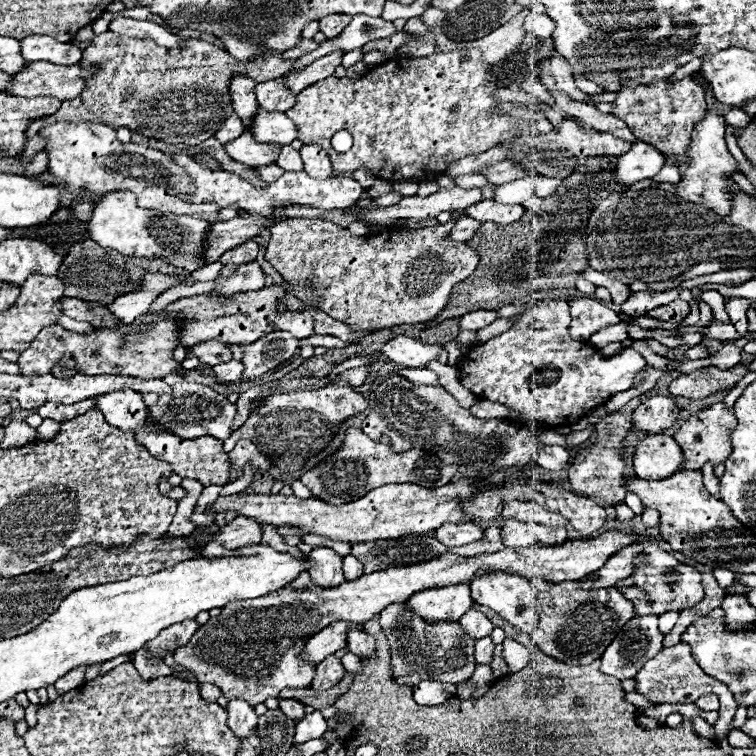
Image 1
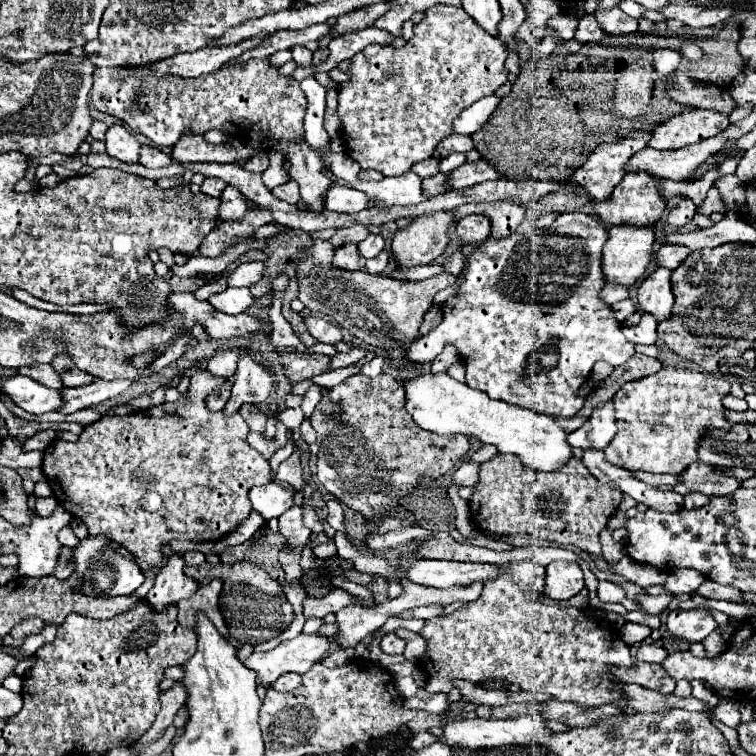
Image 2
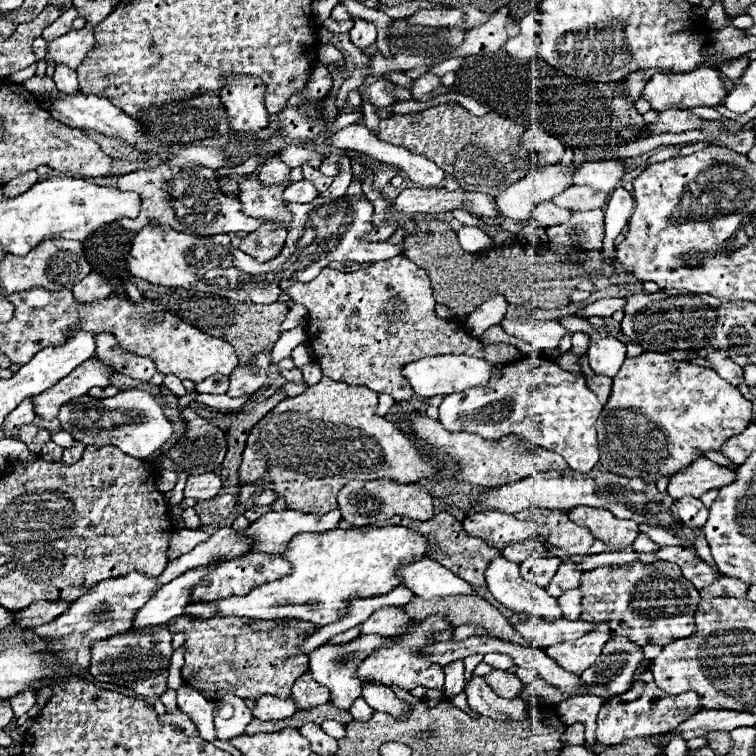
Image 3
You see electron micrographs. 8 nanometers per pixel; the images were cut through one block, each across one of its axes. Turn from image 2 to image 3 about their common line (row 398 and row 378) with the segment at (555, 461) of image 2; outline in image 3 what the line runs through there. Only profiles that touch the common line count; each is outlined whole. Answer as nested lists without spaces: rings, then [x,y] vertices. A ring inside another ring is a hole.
[[[444,354],[444,356],[426,356],[422,360],[410,362],[404,366],[402,374],[406,376],[406,380],[410,382],[410,386],[414,388],[414,392],[422,398],[432,398],[432,396],[448,396],[448,394],[456,394],[456,392],[464,392],[468,388],[478,388],[478,386],[486,386],[492,380],[494,368],[502,368],[504,364],[492,364],[488,360],[482,358],[472,358],[472,356],[464,356],[464,354]]]

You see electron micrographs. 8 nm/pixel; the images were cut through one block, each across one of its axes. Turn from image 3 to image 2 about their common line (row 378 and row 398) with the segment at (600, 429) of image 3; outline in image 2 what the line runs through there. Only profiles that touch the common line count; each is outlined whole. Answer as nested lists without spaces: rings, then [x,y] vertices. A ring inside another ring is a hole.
[[[662,368],[654,376],[626,382],[614,396],[614,418],[618,434],[612,438],[604,456],[610,464],[626,470],[654,474],[678,474],[698,460],[700,440],[710,428],[730,430],[722,398],[730,394],[730,382],[688,368]]]

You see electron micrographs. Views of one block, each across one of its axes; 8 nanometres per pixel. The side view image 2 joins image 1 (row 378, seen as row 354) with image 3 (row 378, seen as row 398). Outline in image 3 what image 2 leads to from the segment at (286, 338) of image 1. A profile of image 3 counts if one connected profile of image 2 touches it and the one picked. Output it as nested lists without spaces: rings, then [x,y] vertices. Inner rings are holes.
[[[270,352],[266,354],[258,354],[254,358],[254,362],[246,368],[236,368],[232,374],[230,374],[230,386],[228,386],[228,396],[236,398],[236,396],[242,396],[242,394],[254,394],[258,392],[260,388],[266,386],[266,380],[268,380],[268,370],[270,370]]]

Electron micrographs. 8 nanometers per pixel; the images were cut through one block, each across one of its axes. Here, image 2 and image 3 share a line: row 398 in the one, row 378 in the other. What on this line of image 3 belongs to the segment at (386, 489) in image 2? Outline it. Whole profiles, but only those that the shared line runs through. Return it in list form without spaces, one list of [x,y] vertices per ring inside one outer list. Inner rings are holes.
[[[402,256],[358,272],[322,268],[312,282],[294,284],[284,292],[310,312],[308,342],[324,376],[390,394],[396,402],[408,402],[414,396],[402,376],[404,364],[424,356],[468,354],[496,364],[510,364],[520,356],[520,350],[510,344],[482,344],[456,322],[438,318],[428,274]]]

